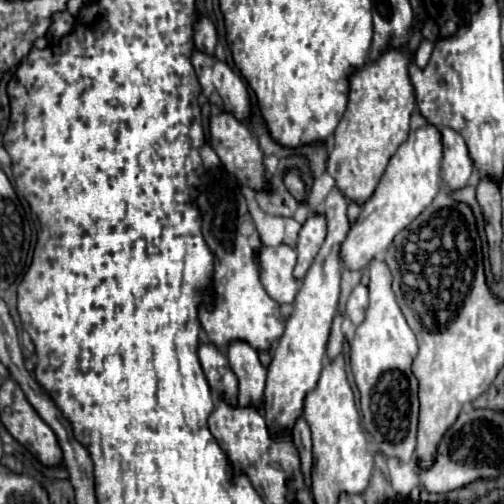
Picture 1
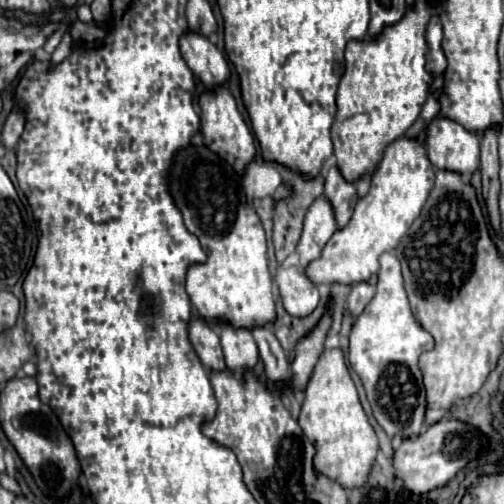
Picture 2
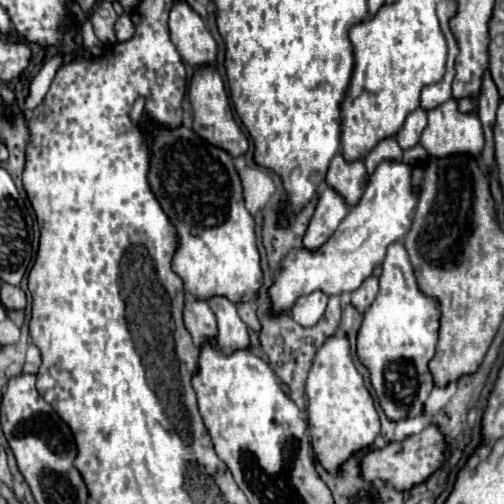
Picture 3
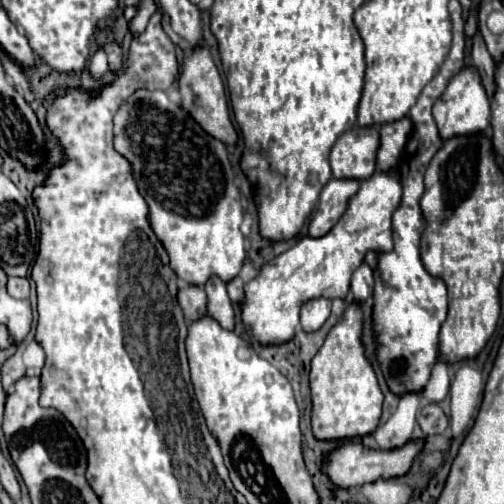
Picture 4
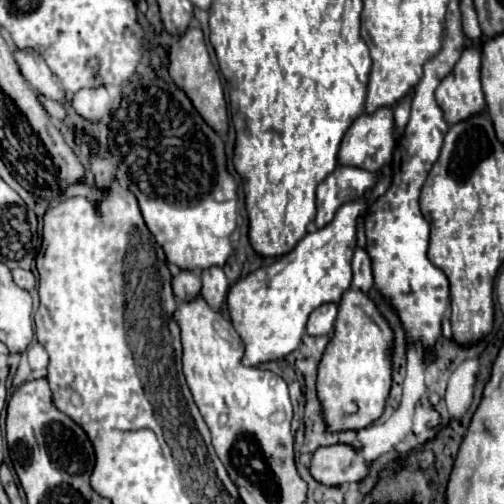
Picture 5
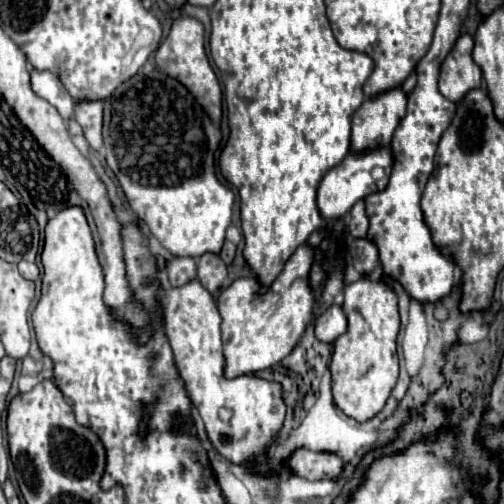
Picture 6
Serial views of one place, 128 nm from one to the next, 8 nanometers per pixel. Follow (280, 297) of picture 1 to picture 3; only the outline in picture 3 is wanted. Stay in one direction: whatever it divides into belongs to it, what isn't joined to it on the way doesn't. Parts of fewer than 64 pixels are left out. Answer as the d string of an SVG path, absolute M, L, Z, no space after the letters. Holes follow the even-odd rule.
M312 292L310 296L300 296L290 312L290 316L296 320L296 324L310 328L312 324L316 324L316 320L320 320L320 316L324 316L328 304L328 296L322 292Z

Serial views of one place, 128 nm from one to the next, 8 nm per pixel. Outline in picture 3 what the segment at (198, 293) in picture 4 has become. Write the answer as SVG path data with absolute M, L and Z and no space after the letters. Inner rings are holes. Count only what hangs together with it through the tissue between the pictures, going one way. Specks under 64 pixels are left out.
M188 296L184 306L184 326L192 334L196 346L202 346L206 338L216 338L216 316L206 300Z

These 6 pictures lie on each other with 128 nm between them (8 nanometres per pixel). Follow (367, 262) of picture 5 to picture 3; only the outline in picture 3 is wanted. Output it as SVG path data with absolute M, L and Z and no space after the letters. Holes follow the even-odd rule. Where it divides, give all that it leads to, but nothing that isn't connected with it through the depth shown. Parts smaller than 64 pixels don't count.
M368 276L368 280L364 280L364 284L360 284L360 288L356 288L352 292L352 304L364 312L376 298L378 294L378 278L376 276Z

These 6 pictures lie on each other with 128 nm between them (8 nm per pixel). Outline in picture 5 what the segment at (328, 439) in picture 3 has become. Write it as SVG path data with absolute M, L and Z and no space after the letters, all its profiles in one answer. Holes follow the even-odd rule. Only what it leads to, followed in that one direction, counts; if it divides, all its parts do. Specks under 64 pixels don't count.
M350 288L342 294L334 338L318 366L318 398L328 430L360 430L384 412L392 386L394 332L366 292Z

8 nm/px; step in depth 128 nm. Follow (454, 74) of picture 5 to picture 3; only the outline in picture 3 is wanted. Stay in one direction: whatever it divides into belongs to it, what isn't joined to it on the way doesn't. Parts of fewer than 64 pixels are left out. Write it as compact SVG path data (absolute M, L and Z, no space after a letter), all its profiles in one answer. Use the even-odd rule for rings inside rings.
M450 98L444 104L440 104L440 108L434 108L428 112L428 126L422 132L420 144L426 148L426 152L430 156L436 156L436 158L444 158L450 154L480 156L480 152L484 148L484 128L480 124L480 118L476 112L468 112L468 114L460 112L458 100Z

